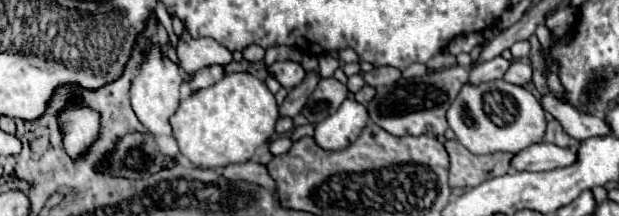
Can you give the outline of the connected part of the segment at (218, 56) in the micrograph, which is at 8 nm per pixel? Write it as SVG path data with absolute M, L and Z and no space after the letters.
M182 31L182 35L178 37L178 45L176 45L176 53L178 53L178 67L184 73L196 73L202 67L208 65L228 65L232 61L232 53L222 47L220 43L216 43L214 39L208 37L200 37L200 39L192 39L192 35L186 31Z

